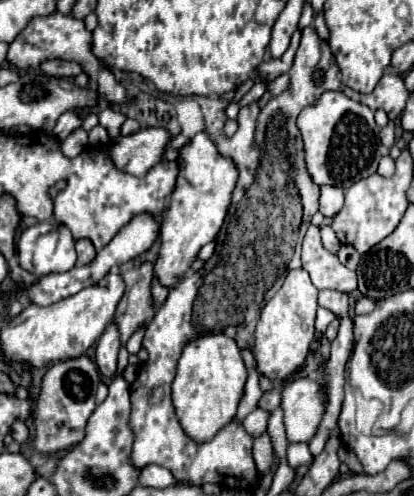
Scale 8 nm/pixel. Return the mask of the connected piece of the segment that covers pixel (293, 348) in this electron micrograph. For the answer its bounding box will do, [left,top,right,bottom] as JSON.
[253,270,317,380]

